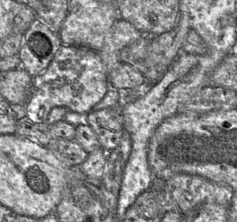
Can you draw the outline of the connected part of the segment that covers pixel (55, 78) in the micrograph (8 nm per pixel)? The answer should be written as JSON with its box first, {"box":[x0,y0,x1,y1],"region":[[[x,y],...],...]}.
{"box":[24,43,109,123],"region":[[[62,43],[46,70],[32,78],[30,95],[24,104],[26,118],[33,123],[45,123],[50,110],[57,106],[87,115],[109,88],[108,75],[97,52]]]}

